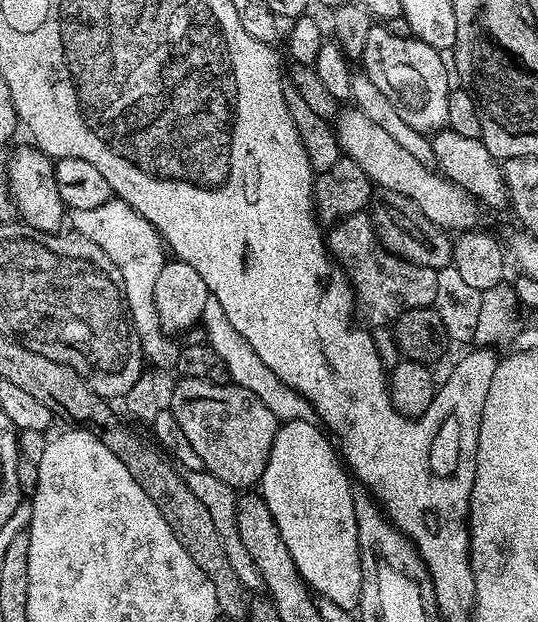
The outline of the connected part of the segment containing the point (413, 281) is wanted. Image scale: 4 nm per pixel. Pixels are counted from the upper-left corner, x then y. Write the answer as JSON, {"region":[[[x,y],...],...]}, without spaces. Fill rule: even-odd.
{"region":[[[360,212],[336,221],[325,238],[328,250],[349,273],[361,314],[363,310],[369,321],[391,324],[407,310],[434,307],[438,282],[436,271],[391,254],[379,241],[372,226],[372,219]]]}

